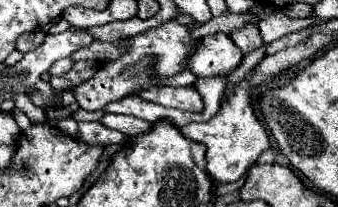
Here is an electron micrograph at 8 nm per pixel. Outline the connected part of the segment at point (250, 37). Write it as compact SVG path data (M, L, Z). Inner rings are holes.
M255 25L245 27L245 29L241 29L241 31L235 31L235 33L231 33L229 37L233 39L233 43L235 43L245 55L251 53L251 51L255 51L255 49L259 49L259 47L263 45L261 35L259 35L259 29L257 29Z

